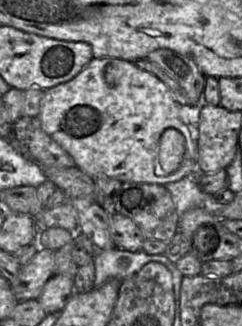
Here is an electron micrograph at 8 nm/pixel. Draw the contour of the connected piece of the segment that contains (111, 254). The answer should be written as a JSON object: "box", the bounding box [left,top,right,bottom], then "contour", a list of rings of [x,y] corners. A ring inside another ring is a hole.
{"box":[93,248,184,306],"contour":[[[114,248],[111,250],[97,251],[93,262],[95,265],[95,288],[100,287],[112,279],[117,279],[122,282],[137,273],[147,263],[160,262],[172,275],[175,306],[179,306],[180,288],[184,275],[178,271],[175,264],[165,254],[149,255],[142,250],[129,252]]]}

